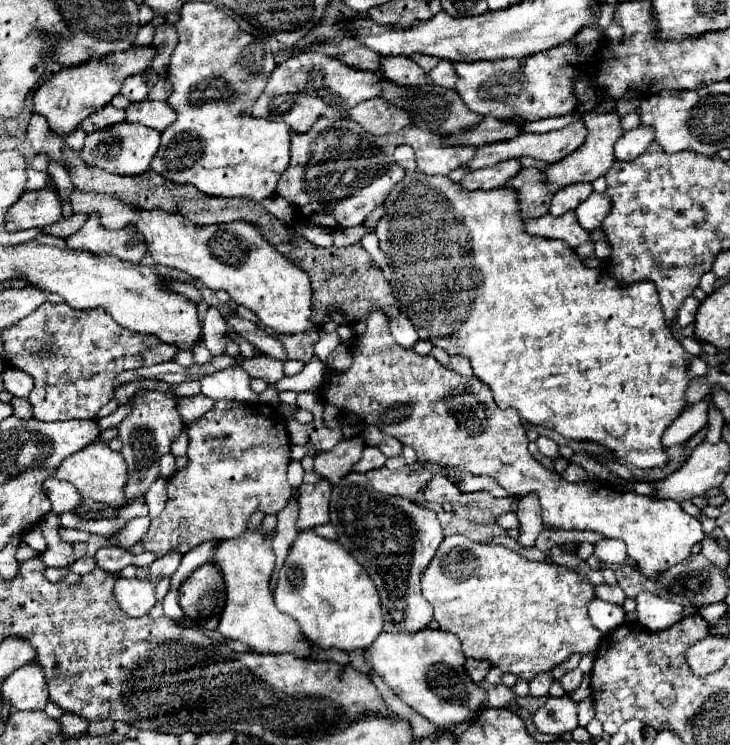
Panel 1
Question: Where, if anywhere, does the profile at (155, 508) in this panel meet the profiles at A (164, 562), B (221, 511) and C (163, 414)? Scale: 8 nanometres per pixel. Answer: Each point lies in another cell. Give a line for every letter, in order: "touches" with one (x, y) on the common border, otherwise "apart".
A: apart
B: touches (165, 502)
C: touches (150, 486)

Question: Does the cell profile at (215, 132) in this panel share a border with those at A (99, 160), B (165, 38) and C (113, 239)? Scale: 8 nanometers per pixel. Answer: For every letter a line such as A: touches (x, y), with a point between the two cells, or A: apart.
A: touches (157, 150)
B: touches (174, 48)
C: apart

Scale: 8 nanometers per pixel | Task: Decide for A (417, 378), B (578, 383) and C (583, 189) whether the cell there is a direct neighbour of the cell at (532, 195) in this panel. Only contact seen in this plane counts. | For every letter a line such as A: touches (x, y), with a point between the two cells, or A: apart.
A: apart
B: touches (519, 199)
C: touches (550, 202)

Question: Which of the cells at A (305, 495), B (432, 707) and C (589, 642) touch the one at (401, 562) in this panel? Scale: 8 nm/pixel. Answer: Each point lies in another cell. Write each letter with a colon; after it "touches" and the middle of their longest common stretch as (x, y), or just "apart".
A: touches (329, 505)
B: touches (404, 632)
C: touches (421, 578)

